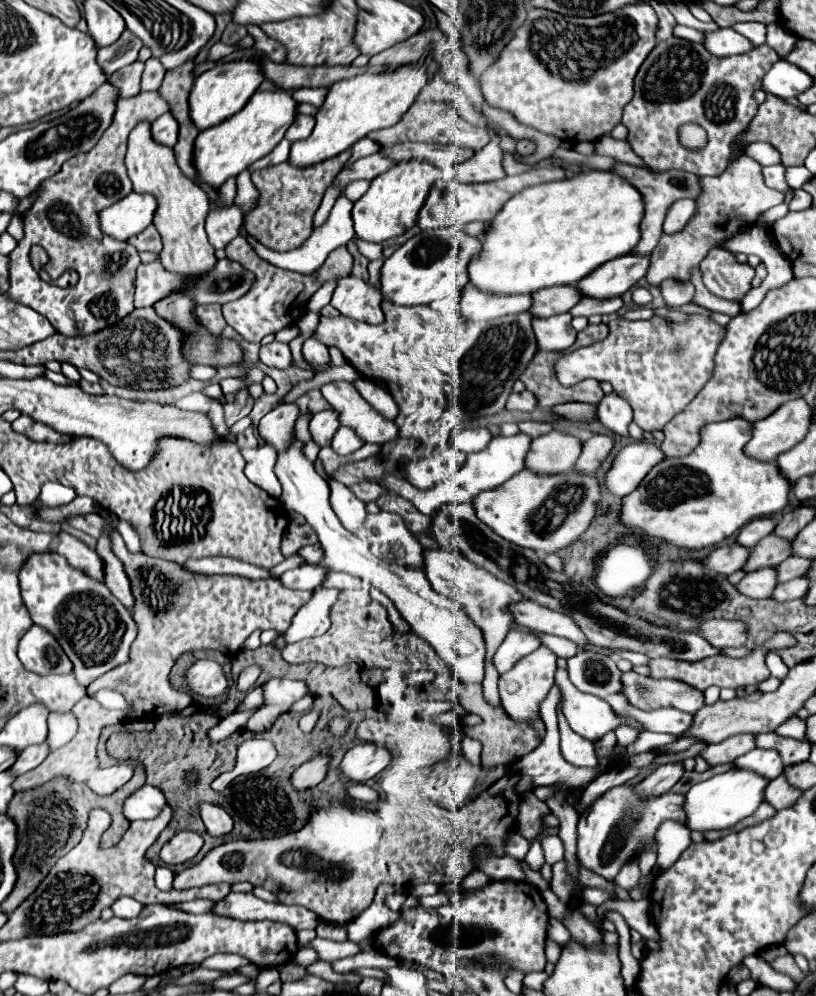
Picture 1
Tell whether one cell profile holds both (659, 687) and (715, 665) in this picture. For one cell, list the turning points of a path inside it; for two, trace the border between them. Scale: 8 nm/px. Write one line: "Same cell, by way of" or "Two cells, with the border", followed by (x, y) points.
Two cells, with the border (648, 673), (654, 678), (675, 678), (676, 680), (681, 680), (704, 692)

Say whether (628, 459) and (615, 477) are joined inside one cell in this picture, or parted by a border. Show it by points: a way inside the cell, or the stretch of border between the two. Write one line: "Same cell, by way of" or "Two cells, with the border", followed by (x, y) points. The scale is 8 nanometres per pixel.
Same cell, by way of (624, 468)

